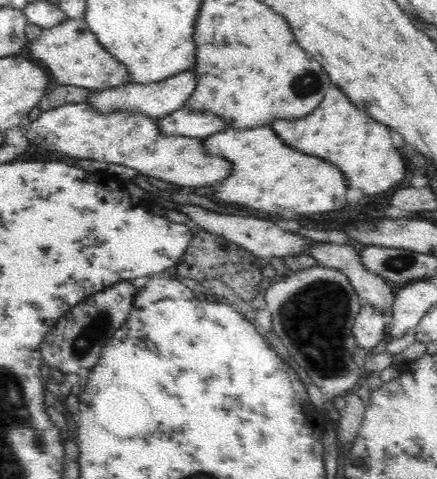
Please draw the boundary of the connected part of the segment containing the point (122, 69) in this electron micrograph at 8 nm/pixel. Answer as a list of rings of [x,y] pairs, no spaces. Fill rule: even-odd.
[[[84,19],[65,20],[58,26],[46,28],[41,37],[29,44],[25,51],[43,69],[47,69],[53,83],[85,89],[104,89],[132,81],[127,66],[111,56],[97,41]]]

